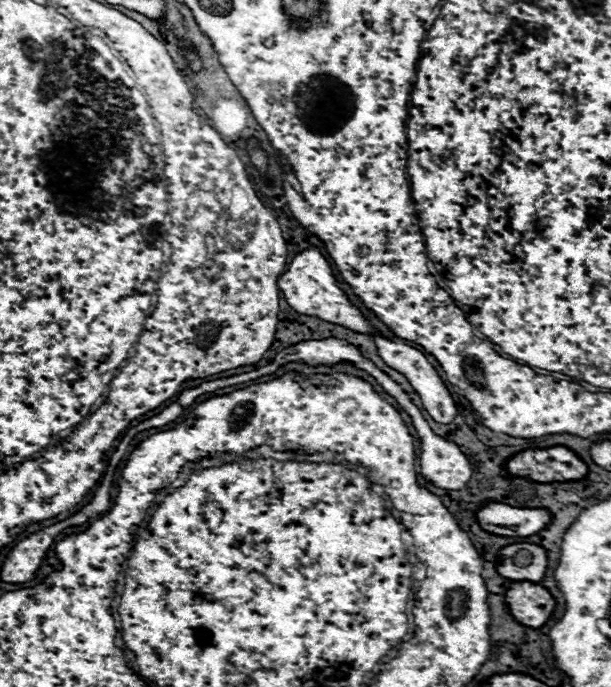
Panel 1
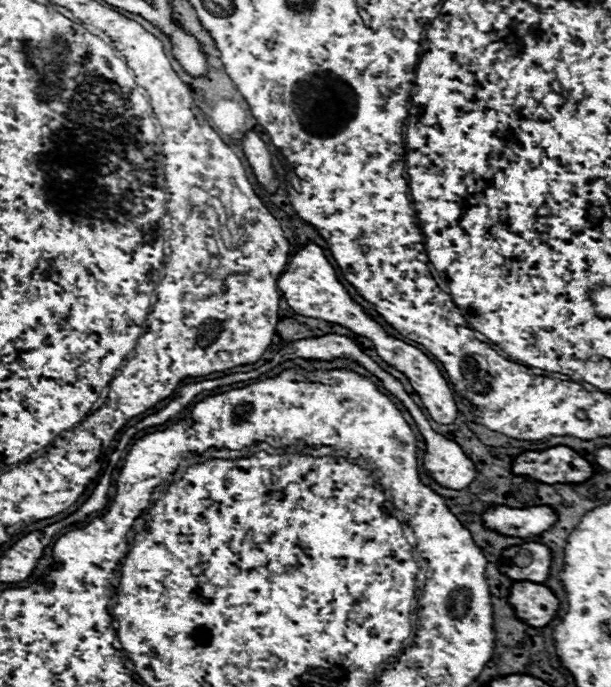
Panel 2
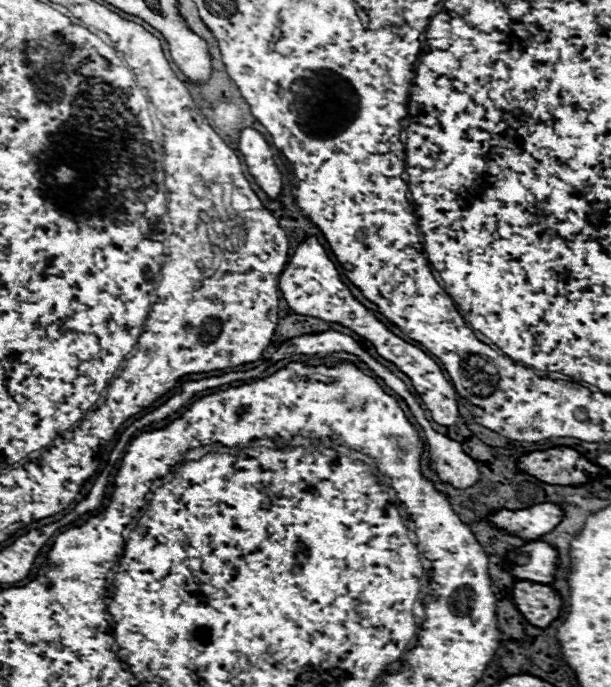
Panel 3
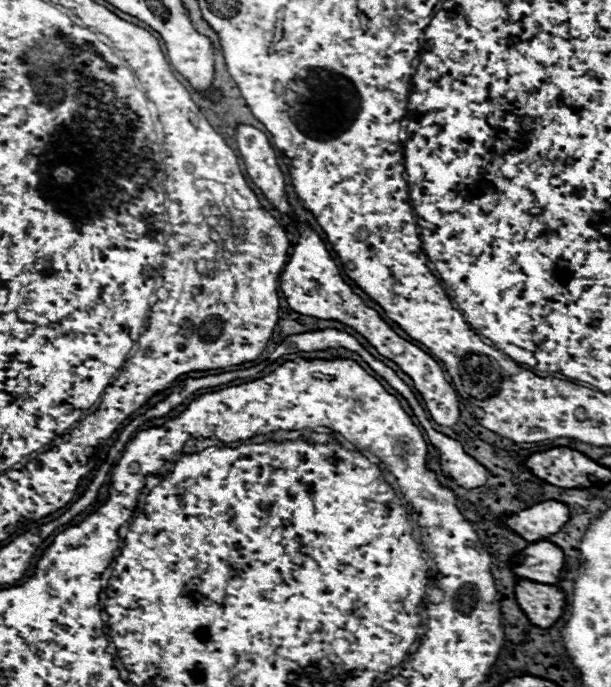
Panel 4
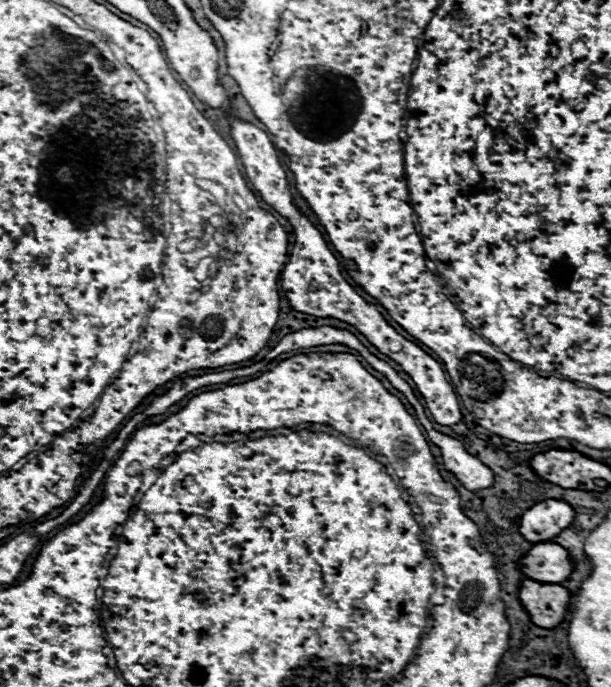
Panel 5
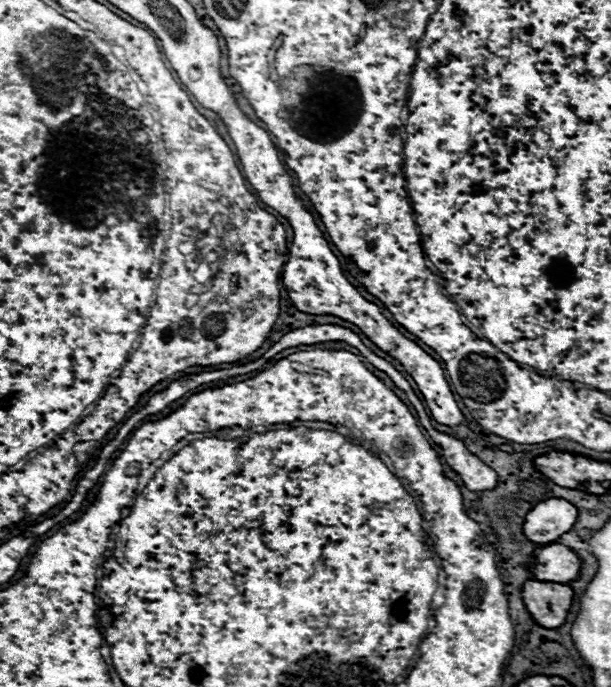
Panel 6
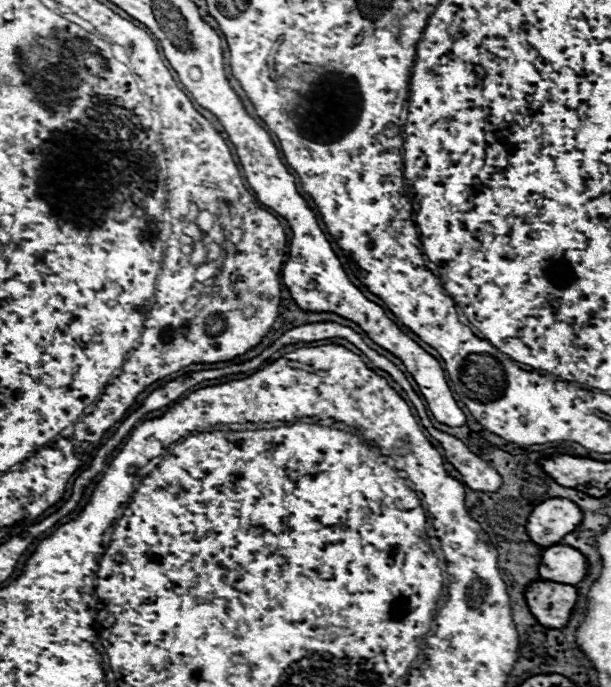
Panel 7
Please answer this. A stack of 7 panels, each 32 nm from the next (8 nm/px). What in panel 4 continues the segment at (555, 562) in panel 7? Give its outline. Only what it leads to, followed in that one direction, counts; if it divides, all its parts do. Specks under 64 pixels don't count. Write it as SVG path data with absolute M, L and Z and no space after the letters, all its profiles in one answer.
M532 542L524 550L524 558L526 562L514 568L520 578L542 584L556 584L566 572L564 552L552 542Z

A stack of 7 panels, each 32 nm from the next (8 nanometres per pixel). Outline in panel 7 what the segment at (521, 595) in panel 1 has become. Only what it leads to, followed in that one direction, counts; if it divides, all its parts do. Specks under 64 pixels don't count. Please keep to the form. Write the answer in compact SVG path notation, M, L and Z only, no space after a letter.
M534 582L526 590L526 604L534 618L548 628L564 628L570 620L578 590L570 584L558 582Z

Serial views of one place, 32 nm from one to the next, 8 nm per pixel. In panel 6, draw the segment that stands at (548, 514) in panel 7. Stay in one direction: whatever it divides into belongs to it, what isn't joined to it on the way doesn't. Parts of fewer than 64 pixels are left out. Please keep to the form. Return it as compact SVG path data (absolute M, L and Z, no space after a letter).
M550 498L536 504L528 512L522 530L526 538L534 544L552 544L560 538L560 534L572 530L576 520L578 510L576 506L572 506L572 502L564 502L562 498Z

